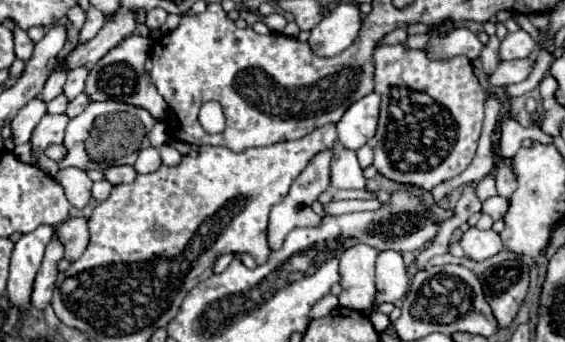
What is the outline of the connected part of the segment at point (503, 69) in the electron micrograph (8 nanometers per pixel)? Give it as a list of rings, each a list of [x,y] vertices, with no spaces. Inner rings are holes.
[[[516,59],[516,61],[500,61],[496,71],[488,77],[492,85],[510,85],[524,81],[532,71],[532,59]]]

